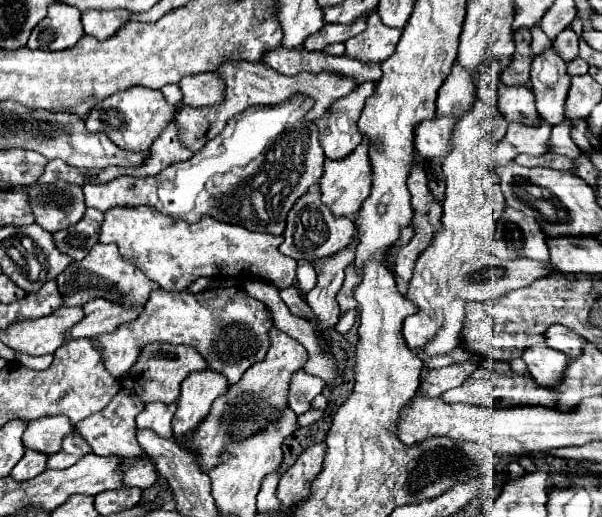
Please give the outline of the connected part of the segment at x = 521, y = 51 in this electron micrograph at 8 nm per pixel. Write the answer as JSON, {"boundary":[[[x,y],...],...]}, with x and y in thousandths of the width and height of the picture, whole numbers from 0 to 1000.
{"boundary":[[[880,56],[854,60],[854,75],[857,75],[857,103],[850,106],[847,126],[834,133],[831,157],[841,164],[877,164],[877,141],[880,141],[880,122],[884,122]]]}

